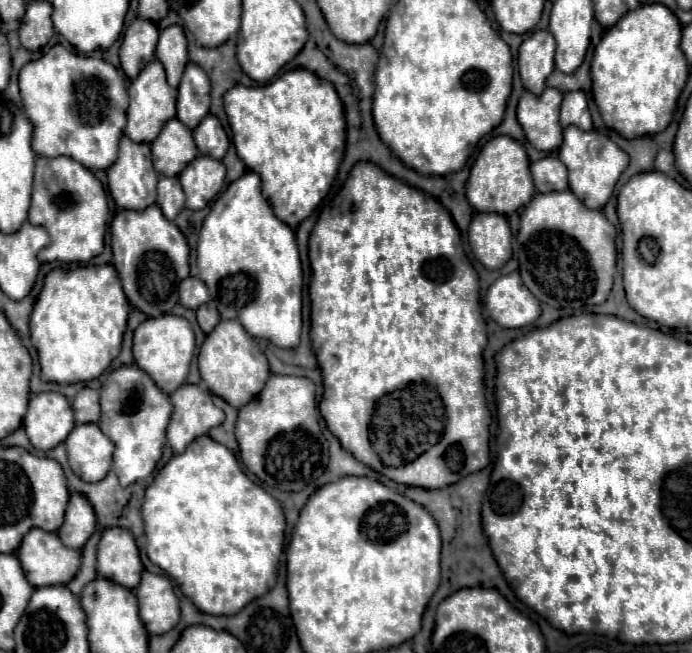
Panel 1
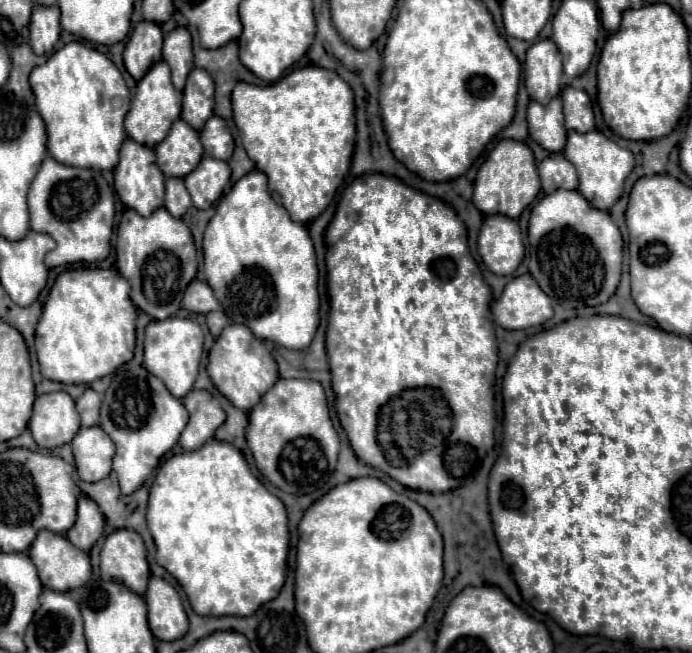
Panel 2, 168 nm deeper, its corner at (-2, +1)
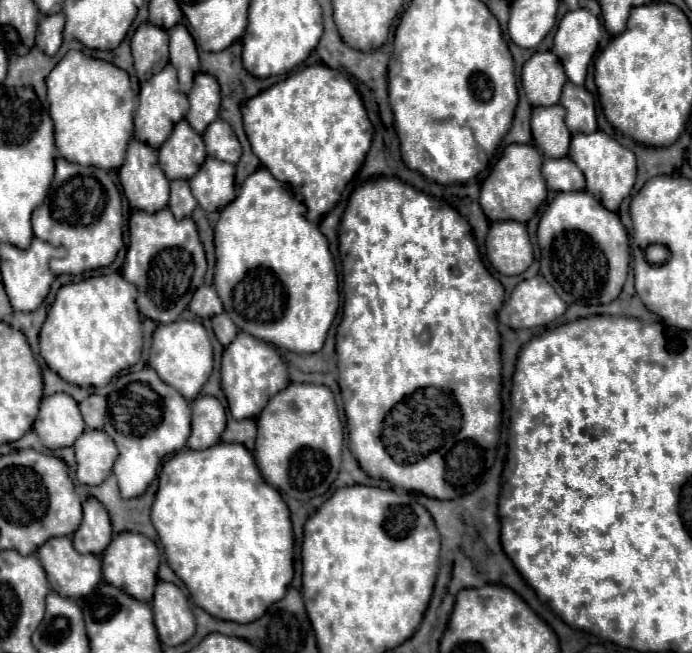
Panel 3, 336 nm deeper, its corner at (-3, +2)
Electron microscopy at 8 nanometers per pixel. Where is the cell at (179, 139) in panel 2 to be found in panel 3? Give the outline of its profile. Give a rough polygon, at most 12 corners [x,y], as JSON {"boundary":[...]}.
{"boundary":[[174,125],[158,149],[166,177],[190,179],[206,159],[200,133]]}

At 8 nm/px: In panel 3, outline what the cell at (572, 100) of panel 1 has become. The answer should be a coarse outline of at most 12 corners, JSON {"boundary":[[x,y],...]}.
{"boundary":[[568,81],[560,103],[570,133],[596,131],[594,97]]}

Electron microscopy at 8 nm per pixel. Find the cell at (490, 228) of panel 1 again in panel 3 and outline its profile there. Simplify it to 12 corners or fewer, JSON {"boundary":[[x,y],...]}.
{"boundary":[[496,221],[486,257],[502,275],[534,261],[524,223]]}

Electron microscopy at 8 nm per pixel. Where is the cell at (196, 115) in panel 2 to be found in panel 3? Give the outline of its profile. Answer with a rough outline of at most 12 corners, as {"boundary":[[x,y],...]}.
{"boundary":[[196,73],[186,121],[198,133],[218,119],[218,81]]}

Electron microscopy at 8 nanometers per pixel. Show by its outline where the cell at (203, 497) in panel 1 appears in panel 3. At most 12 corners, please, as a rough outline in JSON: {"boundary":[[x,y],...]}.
{"boundary":[[244,445],[178,451],[150,517],[212,617],[294,577],[290,511]]}

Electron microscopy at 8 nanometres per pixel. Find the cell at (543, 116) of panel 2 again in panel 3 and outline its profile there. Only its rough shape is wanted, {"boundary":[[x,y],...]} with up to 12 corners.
{"boundary":[[562,105],[532,109],[534,145],[564,157],[570,131]]}

